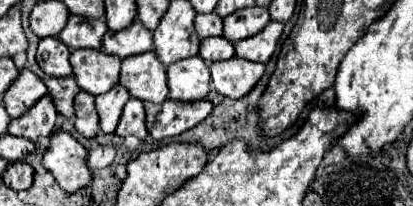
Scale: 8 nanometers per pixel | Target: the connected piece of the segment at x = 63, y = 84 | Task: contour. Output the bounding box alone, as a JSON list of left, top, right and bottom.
[45,77,81,119]

